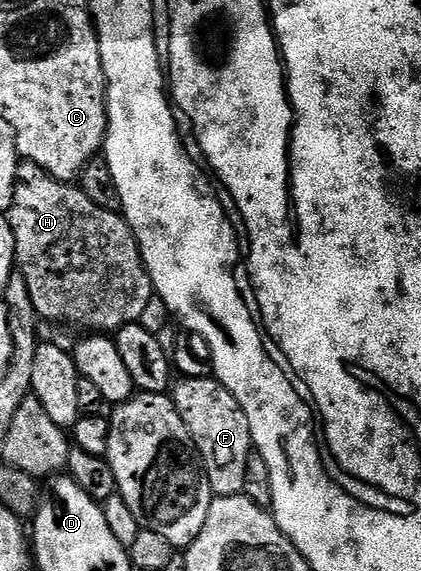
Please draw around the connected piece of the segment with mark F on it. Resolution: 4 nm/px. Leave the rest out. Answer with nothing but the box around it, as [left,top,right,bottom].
[173,376,253,497]

